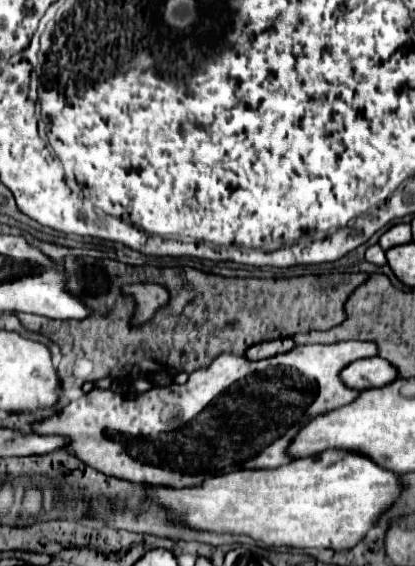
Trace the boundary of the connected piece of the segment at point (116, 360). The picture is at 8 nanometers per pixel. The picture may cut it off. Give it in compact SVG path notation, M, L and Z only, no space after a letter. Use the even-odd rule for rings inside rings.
M65 257L65 271L67 289L93 307L93 313L87 319L59 321L17 313L29 331L39 331L59 343L63 359L57 371L63 381L63 391L69 391L69 385L81 387L85 381L99 381L107 375L121 381L129 379L129 365L139 365L141 371L147 373L193 373L195 369L209 365L209 359L215 359L221 353L245 355L251 345L261 341L337 327L345 321L347 297L367 277L367 273L333 273L271 279L269 283L269 279L255 277L227 279L207 273L201 275L191 267L131 267L119 261L91 257ZM149 281L163 285L169 291L169 303L159 307L149 321L133 325L131 319L135 315L135 307L131 307L131 295L125 295L121 287ZM77 361L91 363L91 371L85 377L75 373Z

